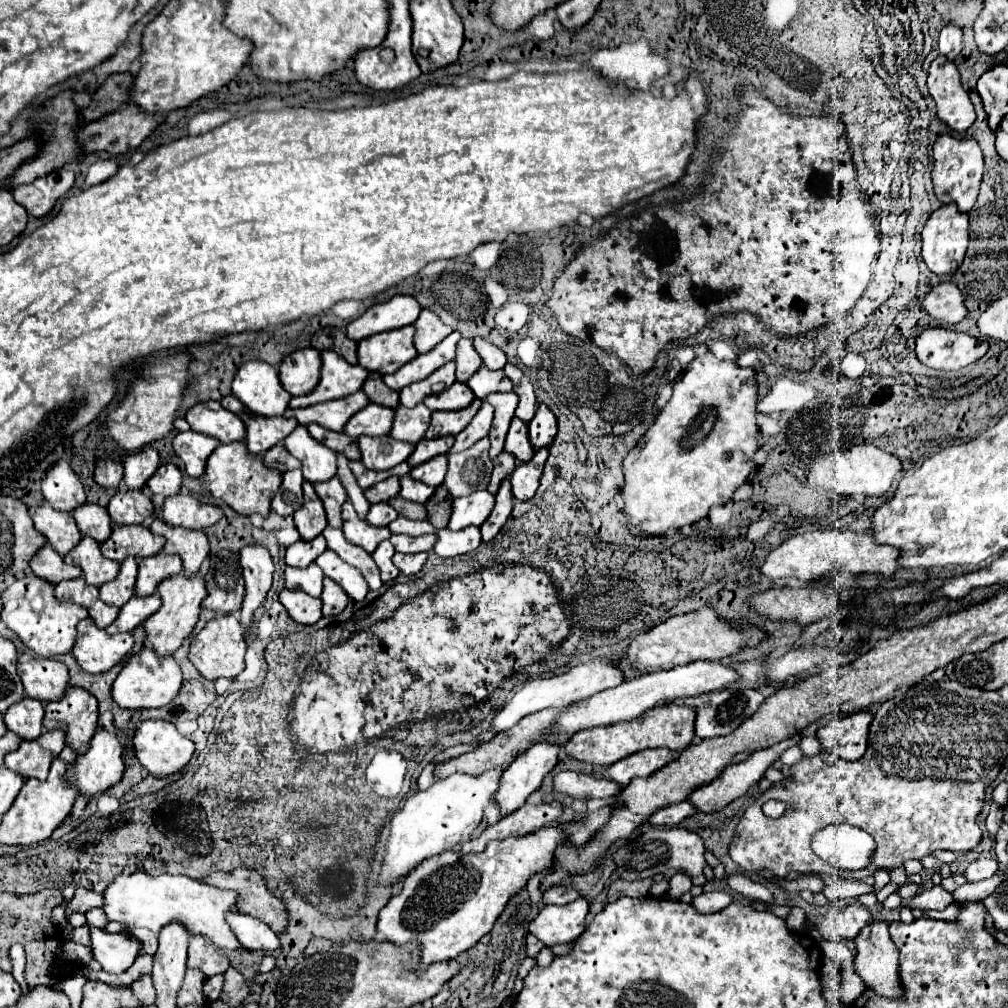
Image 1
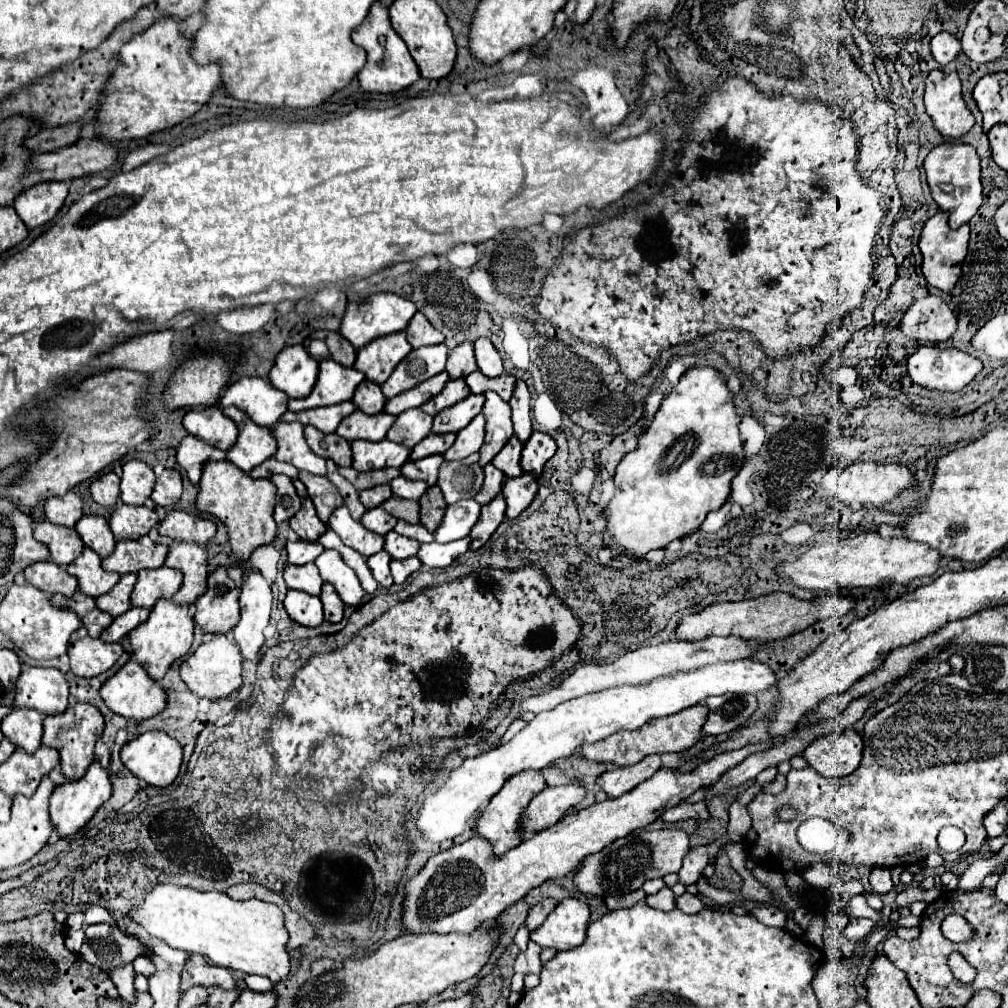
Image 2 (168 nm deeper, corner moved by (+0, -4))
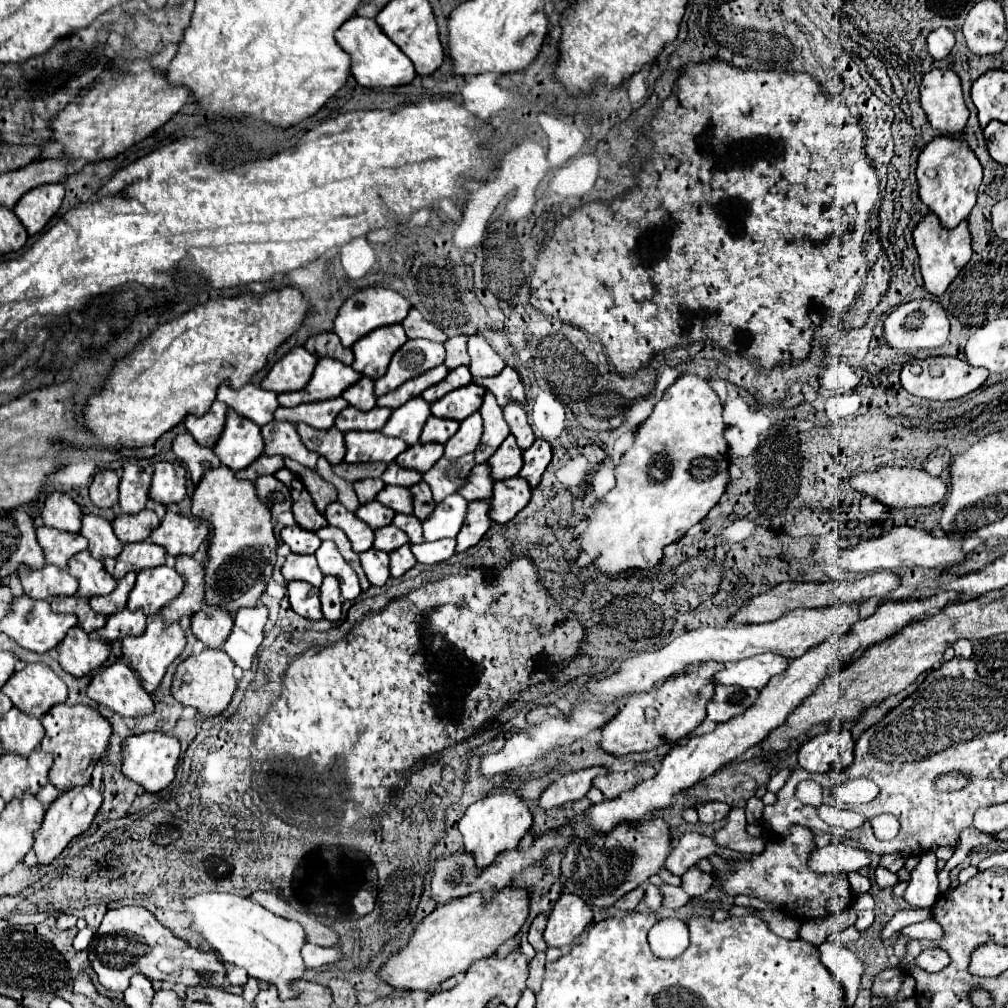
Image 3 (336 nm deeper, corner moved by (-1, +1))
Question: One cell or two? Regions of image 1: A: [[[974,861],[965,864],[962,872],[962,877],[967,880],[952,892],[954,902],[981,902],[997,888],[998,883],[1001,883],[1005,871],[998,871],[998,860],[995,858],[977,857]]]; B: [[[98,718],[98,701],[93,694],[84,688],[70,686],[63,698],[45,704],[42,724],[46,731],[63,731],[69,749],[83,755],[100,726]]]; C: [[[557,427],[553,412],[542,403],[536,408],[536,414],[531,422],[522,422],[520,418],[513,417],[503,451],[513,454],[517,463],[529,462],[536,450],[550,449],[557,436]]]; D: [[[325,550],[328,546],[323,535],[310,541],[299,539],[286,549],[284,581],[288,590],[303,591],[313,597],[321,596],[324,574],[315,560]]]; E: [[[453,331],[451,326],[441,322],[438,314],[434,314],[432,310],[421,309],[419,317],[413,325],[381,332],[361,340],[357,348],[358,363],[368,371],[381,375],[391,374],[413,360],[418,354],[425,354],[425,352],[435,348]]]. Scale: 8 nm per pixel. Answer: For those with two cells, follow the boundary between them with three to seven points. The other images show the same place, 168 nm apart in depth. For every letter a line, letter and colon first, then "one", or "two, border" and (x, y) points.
A: two, border (997, 870), (987, 878), (967, 883)
B: one
C: two, border (528, 423), (528, 439), (534, 451)
D: two, border (314, 562), (304, 567), (287, 566)
E: two, border (411, 325), (415, 329), (412, 341), (418, 353)

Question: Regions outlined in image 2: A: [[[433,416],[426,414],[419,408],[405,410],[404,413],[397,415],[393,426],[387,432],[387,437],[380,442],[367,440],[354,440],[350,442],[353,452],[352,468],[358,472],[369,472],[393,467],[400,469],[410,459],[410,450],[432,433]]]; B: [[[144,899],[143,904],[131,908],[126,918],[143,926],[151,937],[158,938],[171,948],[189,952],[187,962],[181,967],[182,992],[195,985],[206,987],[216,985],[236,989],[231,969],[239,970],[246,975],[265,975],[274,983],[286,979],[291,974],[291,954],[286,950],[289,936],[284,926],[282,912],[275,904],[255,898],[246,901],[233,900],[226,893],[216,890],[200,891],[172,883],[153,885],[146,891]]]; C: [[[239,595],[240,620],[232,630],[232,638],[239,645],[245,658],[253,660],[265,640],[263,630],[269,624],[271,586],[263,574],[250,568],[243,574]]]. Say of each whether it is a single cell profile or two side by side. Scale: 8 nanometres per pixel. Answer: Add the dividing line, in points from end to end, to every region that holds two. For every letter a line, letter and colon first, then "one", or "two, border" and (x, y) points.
A: two, border (386, 438), (404, 445), (409, 451)
B: two, border (189, 953), (200, 952), (216, 965), (230, 969)
C: one

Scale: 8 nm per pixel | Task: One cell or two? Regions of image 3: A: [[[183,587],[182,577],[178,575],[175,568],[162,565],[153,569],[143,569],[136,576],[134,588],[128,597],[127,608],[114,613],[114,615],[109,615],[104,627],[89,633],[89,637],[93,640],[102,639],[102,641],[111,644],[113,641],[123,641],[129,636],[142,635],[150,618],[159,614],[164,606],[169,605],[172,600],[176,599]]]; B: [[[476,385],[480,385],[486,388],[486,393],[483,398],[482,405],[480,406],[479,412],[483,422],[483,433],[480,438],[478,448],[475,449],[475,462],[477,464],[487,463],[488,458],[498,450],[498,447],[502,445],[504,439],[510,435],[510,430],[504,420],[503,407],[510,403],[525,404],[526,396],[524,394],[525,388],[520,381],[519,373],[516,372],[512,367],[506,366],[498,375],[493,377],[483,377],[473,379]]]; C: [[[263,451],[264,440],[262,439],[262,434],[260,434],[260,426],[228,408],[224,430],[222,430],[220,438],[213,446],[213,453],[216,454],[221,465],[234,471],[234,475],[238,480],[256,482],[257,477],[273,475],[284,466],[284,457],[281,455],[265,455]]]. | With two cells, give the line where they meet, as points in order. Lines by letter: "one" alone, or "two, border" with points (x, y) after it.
A: two, border (127, 608), (130, 610), (140, 609), (149, 619)
B: two, border (486, 390), (493, 395), (497, 404), (502, 408)
C: two, border (262, 454), (245, 467), (239, 468), (234, 472)

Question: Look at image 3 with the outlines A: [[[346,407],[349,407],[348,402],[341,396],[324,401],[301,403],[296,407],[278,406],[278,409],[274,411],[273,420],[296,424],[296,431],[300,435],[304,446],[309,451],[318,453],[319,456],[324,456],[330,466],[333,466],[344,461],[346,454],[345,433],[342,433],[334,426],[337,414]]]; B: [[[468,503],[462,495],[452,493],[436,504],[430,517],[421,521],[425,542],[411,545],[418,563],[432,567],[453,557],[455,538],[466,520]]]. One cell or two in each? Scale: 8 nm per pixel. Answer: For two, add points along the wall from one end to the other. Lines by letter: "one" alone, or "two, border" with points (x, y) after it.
A: two, border (296, 424), (298, 422), (305, 422), (315, 428), (322, 429), (333, 426)
B: two, border (454, 538), (445, 537), (425, 542)

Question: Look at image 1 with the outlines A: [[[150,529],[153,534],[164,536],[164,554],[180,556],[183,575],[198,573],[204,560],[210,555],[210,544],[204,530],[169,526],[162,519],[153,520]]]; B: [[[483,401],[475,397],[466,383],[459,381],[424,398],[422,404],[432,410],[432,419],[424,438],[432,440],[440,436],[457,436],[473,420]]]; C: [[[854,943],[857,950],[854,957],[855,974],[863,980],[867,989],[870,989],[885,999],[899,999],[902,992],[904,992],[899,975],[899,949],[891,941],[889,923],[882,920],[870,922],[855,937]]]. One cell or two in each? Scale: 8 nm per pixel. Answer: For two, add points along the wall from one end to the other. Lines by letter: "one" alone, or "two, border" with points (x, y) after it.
A: one
B: two, border (475, 397), (466, 407), (460, 409), (432, 411)
C: one

